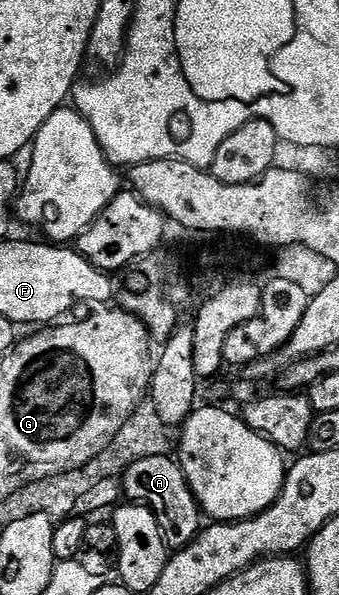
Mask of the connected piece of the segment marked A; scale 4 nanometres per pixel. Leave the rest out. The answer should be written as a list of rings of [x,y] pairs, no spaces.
[[[163,454],[138,460],[124,471],[122,483],[123,497],[129,503],[145,506],[157,518],[169,551],[175,552],[186,548],[204,529],[205,515],[196,502],[183,468],[175,457]]]

